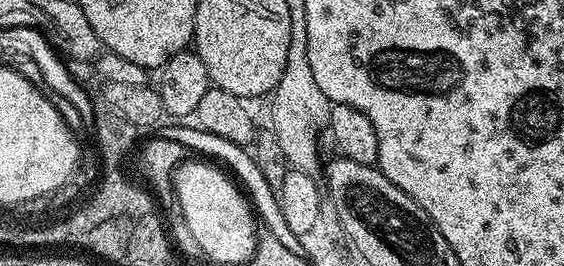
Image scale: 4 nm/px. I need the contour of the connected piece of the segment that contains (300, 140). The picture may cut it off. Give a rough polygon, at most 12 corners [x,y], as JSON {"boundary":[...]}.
{"boundary":[[307,25],[291,31],[271,92],[271,130],[294,171],[320,180],[317,142],[329,98],[307,61]]}

